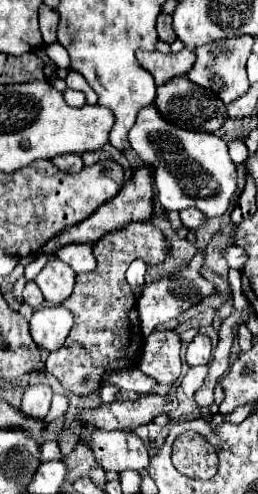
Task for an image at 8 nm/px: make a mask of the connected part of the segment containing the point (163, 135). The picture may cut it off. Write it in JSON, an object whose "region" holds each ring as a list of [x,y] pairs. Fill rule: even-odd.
{"region":[[[152,103],[138,111],[136,123],[128,133],[128,141],[136,155],[152,167],[158,201],[166,211],[198,207],[208,217],[226,213],[236,191],[236,165],[232,163],[222,137],[214,133],[182,129],[166,121]]]}

